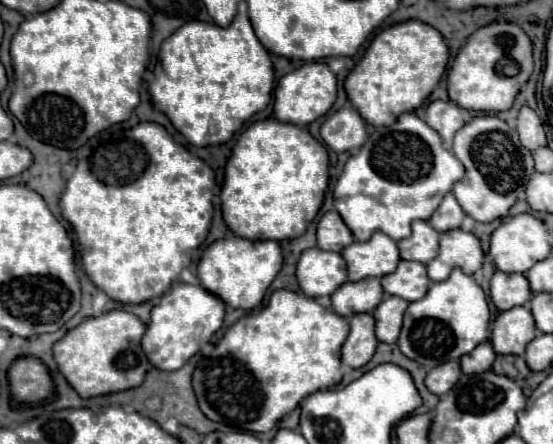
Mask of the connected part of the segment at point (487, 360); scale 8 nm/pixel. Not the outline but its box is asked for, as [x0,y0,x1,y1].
[462,342,496,374]

